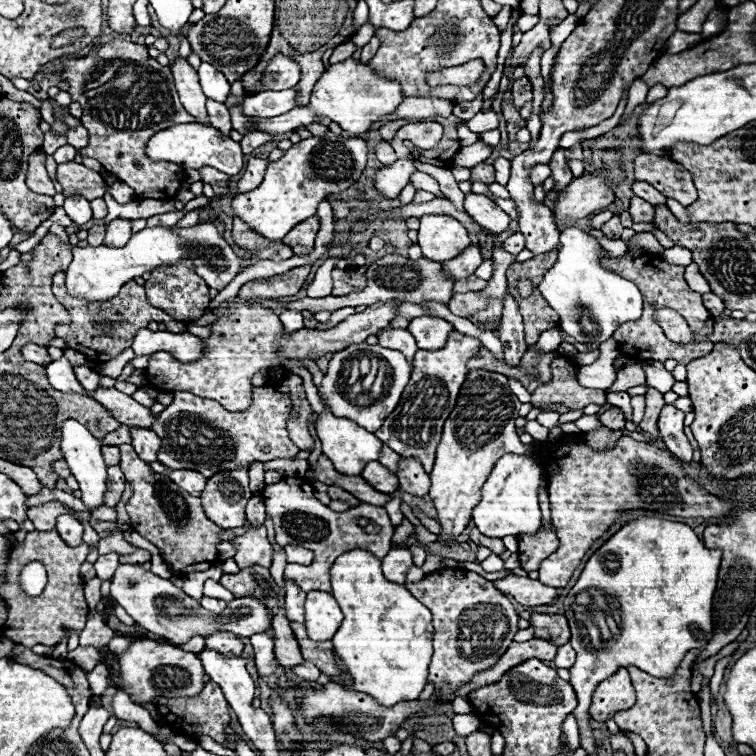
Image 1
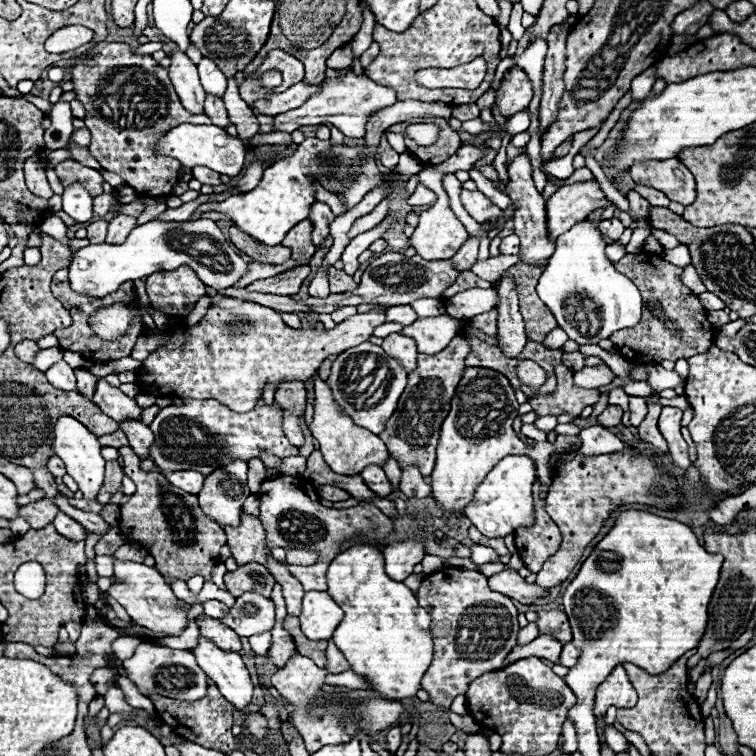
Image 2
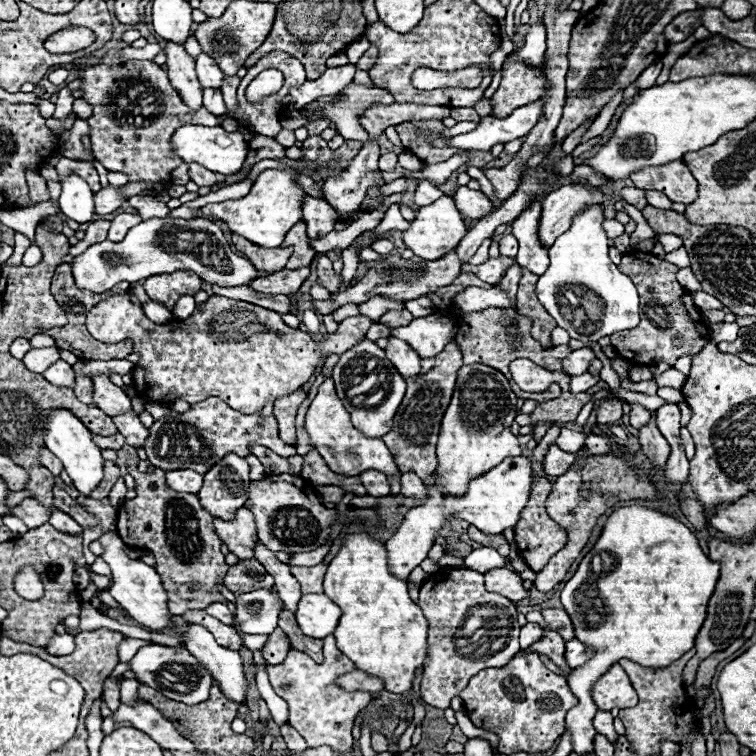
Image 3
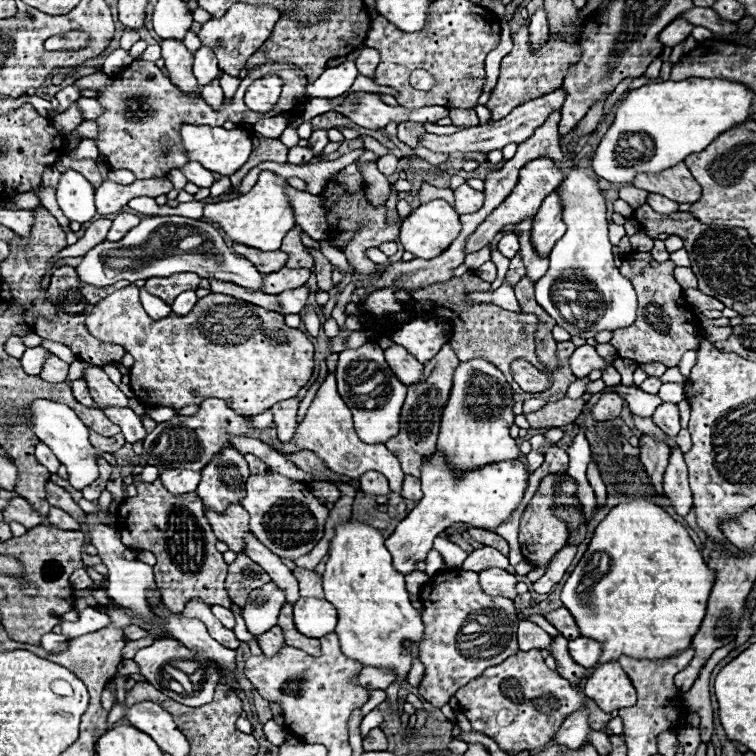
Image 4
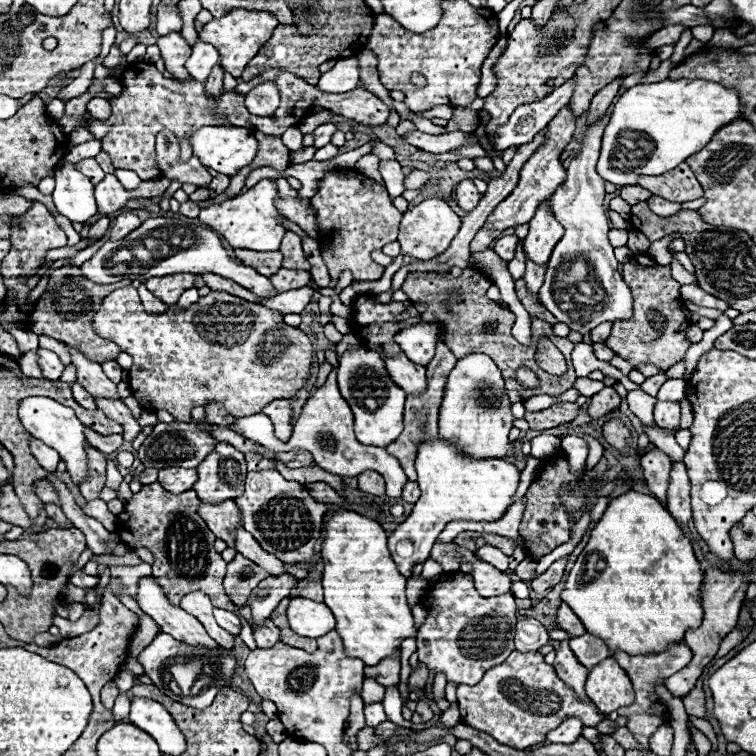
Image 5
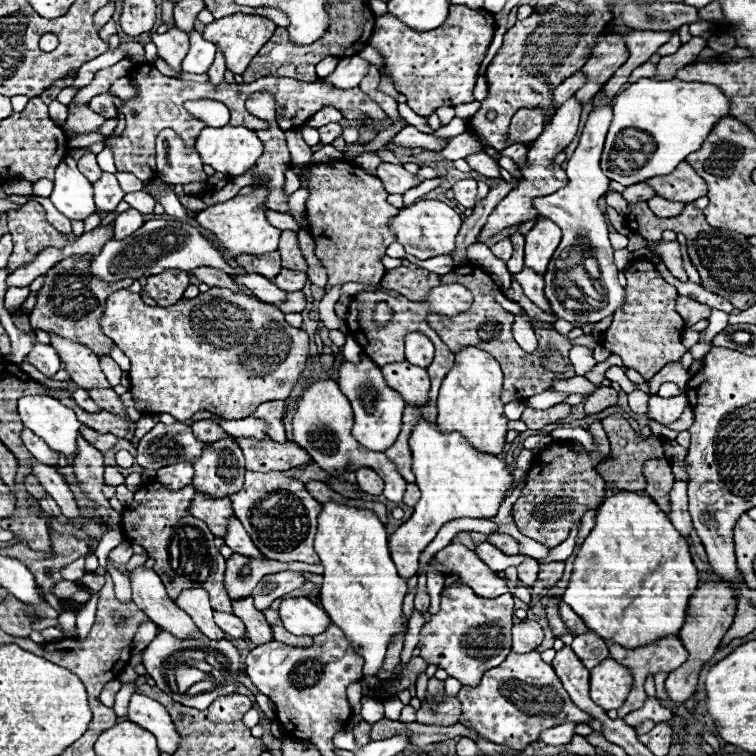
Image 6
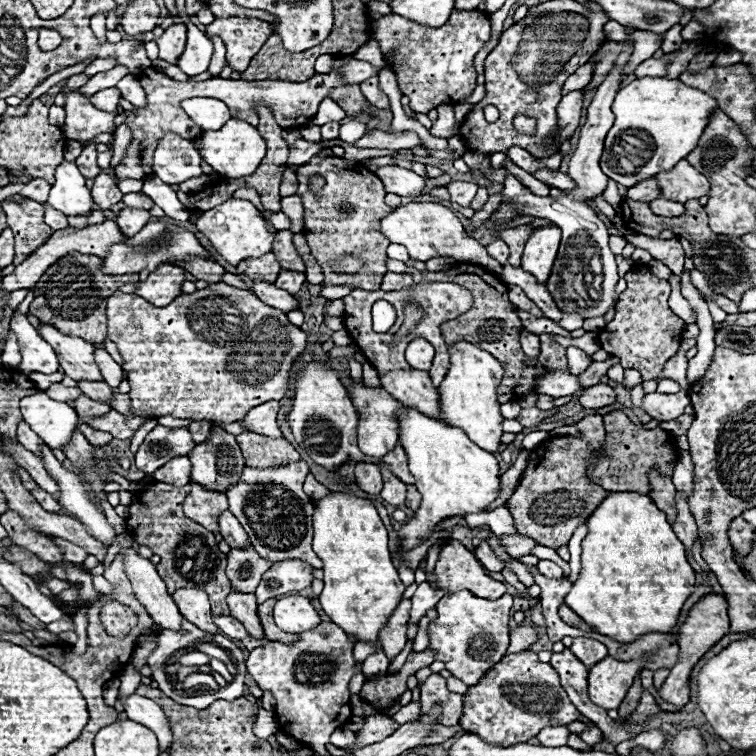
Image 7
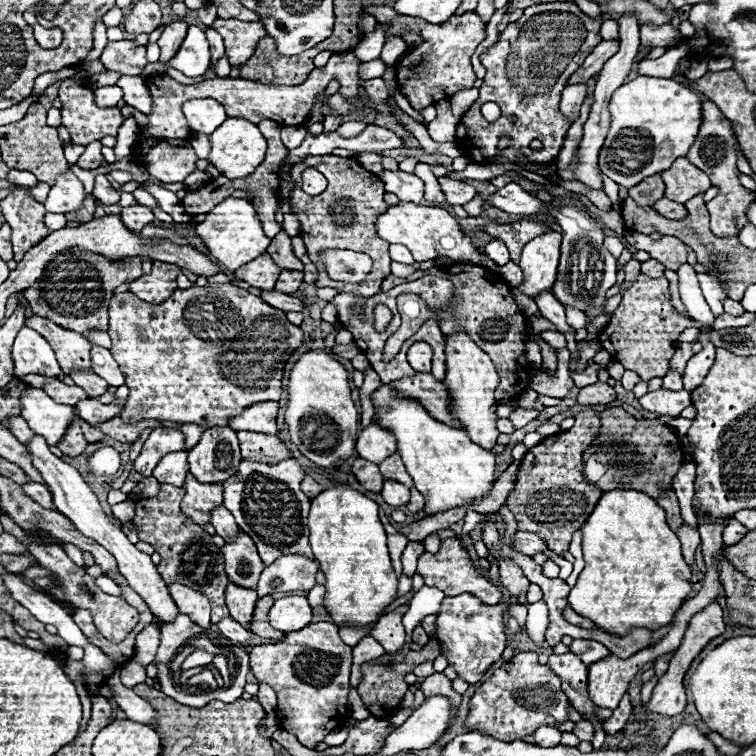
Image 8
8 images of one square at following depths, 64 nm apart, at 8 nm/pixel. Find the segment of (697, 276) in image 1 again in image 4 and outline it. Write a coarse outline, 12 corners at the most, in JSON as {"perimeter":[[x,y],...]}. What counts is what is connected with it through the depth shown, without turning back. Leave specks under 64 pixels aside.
{"perimeter":[[678,268],[678,284],[682,288],[696,288],[696,276],[690,268]]}

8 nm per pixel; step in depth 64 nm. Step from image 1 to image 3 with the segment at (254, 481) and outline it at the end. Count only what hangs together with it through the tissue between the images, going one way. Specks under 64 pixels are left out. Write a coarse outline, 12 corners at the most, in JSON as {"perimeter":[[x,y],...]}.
{"perimeter":[[248,454],[252,480],[264,476],[264,466],[256,456]]}

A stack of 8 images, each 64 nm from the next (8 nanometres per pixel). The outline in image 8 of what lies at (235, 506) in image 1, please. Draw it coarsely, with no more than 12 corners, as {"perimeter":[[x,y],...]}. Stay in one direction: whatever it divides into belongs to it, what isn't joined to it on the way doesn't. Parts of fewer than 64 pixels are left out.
{"perimeter":[[230,426],[208,428],[188,452],[200,482],[224,482],[240,460]]}

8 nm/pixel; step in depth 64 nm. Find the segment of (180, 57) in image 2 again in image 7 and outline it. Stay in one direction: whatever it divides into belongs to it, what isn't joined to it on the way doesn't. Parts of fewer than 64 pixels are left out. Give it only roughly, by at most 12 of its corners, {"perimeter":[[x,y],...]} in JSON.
{"perimeter":[[172,24],[155,37],[144,33],[143,42],[158,42],[160,60],[176,64],[186,44],[186,26]]}

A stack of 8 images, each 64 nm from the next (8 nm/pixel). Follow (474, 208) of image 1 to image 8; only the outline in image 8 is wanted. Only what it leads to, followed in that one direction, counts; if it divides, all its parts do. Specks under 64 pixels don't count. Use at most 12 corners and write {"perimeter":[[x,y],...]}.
{"perimeter":[[440,176],[446,202],[464,206],[476,196],[466,182]]}

